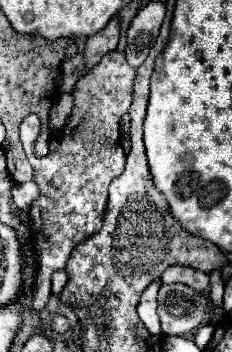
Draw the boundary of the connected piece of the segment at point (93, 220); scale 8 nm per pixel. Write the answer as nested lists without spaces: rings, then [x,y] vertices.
[[[106,54],[100,64],[82,76],[74,86],[74,110],[64,126],[64,138],[58,152],[38,158],[34,151],[41,130],[35,114],[27,116],[19,127],[20,141],[30,164],[34,166],[34,182],[40,188],[38,200],[30,208],[34,250],[36,250],[36,292],[34,310],[42,310],[52,296],[50,276],[54,270],[66,266],[74,246],[84,242],[102,226],[104,208],[108,202],[110,182],[124,172],[124,150],[120,146],[120,118],[132,104],[134,70],[128,66],[124,54]]]

